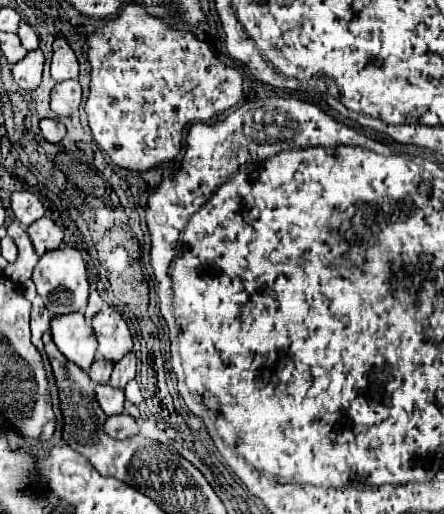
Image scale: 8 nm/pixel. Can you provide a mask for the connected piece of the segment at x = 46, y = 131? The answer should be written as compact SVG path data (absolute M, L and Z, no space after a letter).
M42 118L40 120L40 130L42 130L44 138L48 142L52 142L52 144L58 144L64 138L64 134L66 134L64 124L60 120L50 120L50 118Z

